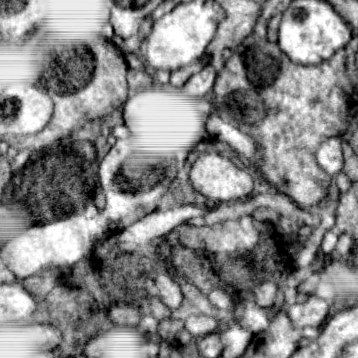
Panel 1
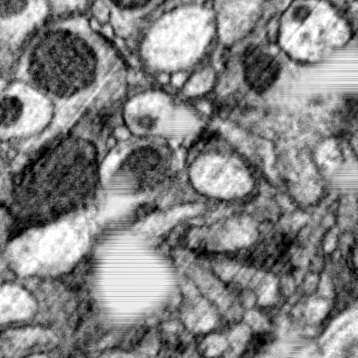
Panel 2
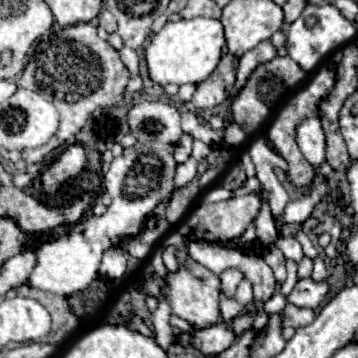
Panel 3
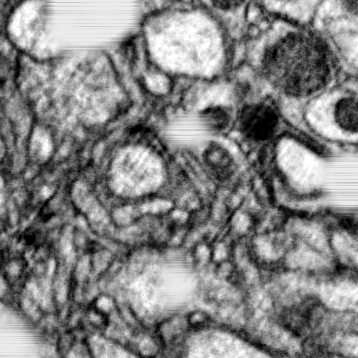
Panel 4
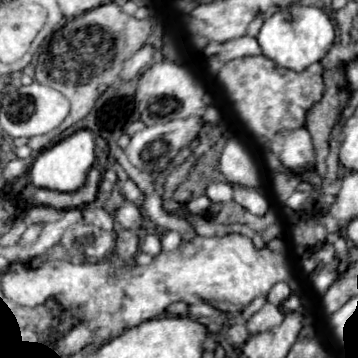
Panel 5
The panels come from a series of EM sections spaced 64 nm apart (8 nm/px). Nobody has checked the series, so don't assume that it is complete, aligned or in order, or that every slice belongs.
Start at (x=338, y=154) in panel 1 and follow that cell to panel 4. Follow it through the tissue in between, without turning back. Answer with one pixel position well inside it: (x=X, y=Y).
(x=41, y=146)

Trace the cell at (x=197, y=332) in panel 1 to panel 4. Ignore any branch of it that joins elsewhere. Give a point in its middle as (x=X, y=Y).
(x=153, y=288)

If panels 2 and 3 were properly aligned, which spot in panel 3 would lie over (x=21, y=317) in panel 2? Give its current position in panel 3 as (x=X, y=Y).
(x=35, y=333)

